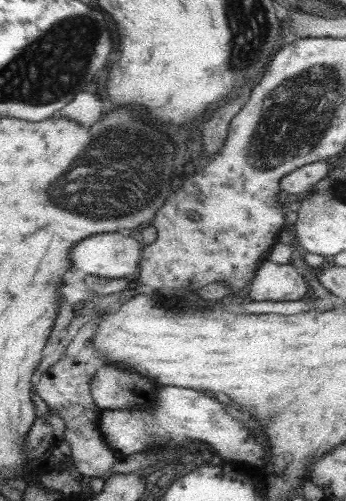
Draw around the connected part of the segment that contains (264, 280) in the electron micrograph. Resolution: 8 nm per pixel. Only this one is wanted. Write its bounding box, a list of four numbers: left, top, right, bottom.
[248,259,306,301]

